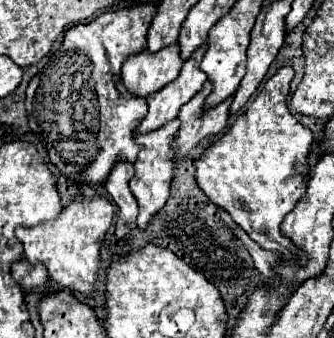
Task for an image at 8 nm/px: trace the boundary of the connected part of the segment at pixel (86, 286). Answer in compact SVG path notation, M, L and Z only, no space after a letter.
M94 194L94 196L74 196L62 208L62 214L50 222L42 222L38 226L26 228L18 226L16 236L24 246L24 258L30 264L42 262L48 268L52 280L56 280L62 288L78 290L86 296L94 292L98 264L100 264L100 244L104 240L106 230L114 218L114 206L108 198Z

